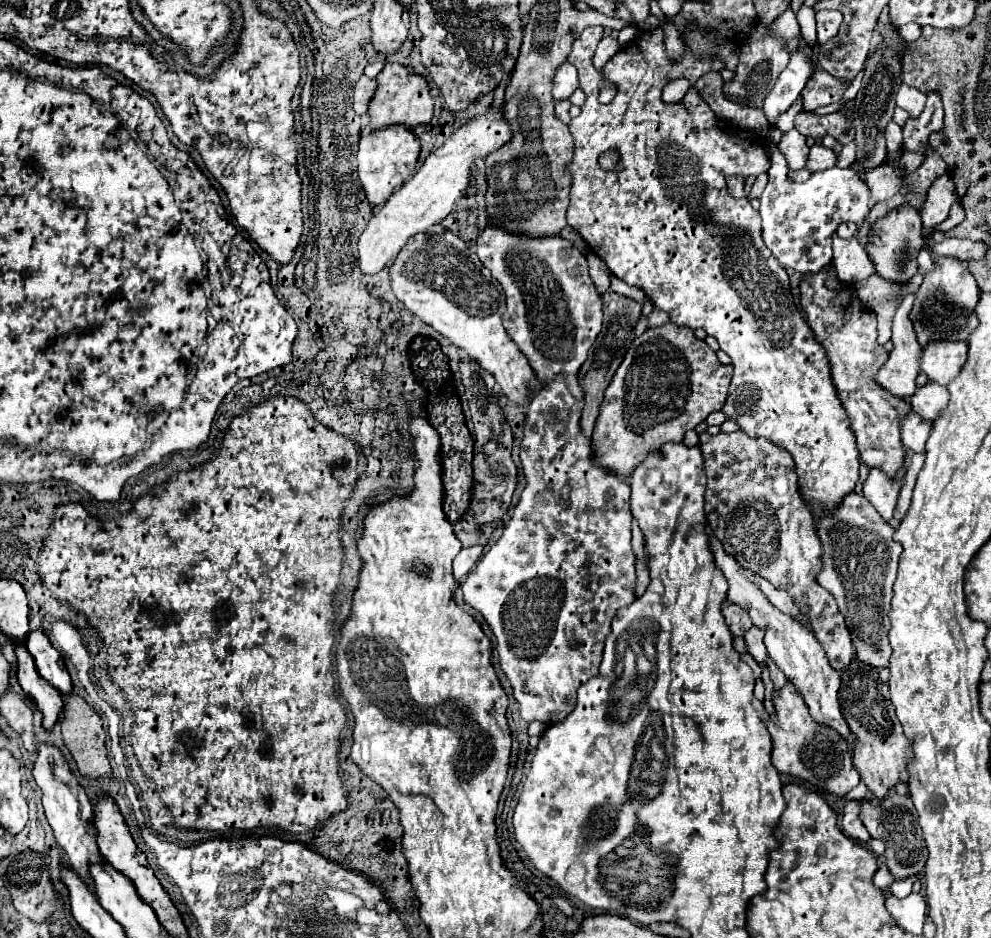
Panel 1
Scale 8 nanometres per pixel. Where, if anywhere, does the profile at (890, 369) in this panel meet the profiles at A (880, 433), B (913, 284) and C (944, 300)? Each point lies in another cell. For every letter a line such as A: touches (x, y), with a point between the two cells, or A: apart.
A: touches (880, 383)
B: touches (895, 312)
C: touches (912, 323)

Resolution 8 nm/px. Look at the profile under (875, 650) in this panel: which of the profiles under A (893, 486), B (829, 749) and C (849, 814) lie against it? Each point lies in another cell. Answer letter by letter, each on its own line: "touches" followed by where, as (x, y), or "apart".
A: touches (875, 508)
B: apart
C: apart

